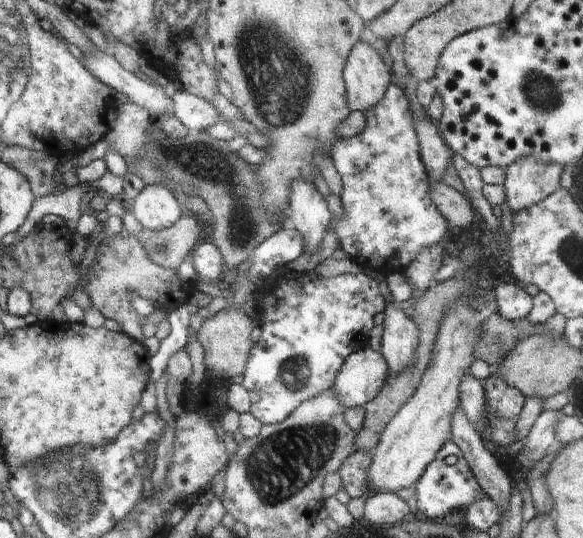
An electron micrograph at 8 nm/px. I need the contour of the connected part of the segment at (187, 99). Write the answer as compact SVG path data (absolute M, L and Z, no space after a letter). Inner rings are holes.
M177 90L172 100L175 117L187 127L189 132L203 132L210 125L223 121L223 115L211 102L185 90Z

